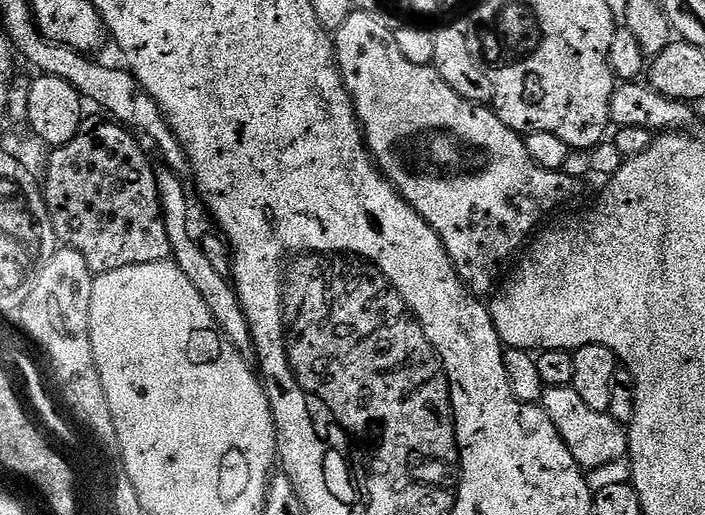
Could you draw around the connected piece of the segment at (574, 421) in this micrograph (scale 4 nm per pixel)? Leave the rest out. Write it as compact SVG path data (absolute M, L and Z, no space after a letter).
M570 386L545 388L542 407L581 468L591 470L606 466L606 462L618 462L628 456L627 427L618 423L607 412L590 410L590 406L586 406L586 402L582 402L582 398L578 398L578 394Z

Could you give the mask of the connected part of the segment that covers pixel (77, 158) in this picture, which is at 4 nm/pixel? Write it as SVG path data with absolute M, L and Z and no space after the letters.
M119 122L109 123L110 124L96 124L93 128L85 127L73 140L66 142L61 148L51 149L51 151L47 153L49 156L48 165L44 168L44 180L42 176L44 207L47 216L52 222L51 230L53 230L57 241L59 241L61 245L78 250L78 254L82 254L82 258L86 258L86 262L94 274L109 272L110 270L122 270L126 266L134 266L135 264L158 262L159 260L171 257L172 254L172 247L167 240L168 235L166 234L164 218L160 214L160 195L158 194L158 182L156 181L157 169L155 167L152 168L151 162L148 161L147 154L140 149L141 141L137 139L129 129L125 128L124 125Z

